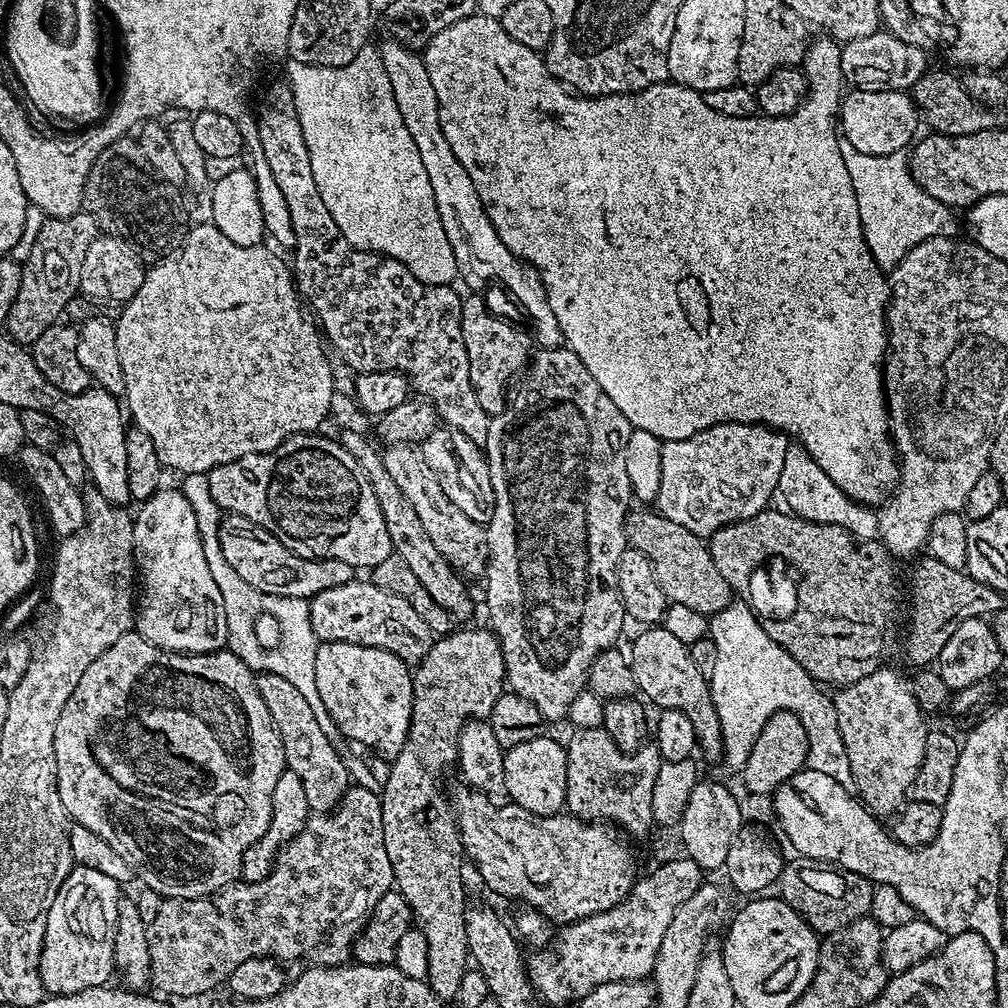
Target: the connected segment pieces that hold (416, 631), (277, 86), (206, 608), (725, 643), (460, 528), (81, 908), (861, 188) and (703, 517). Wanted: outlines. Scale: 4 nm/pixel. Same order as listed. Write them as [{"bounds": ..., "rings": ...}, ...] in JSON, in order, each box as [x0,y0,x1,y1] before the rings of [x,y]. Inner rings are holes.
[{"bounds":[307,578,434,666],"rings":[[[353,578],[346,582],[346,586],[322,590],[322,594],[313,596],[307,603],[310,606],[310,626],[315,639],[320,642],[376,647],[396,655],[409,666],[419,662],[434,643],[430,626],[422,622],[418,610],[414,610],[406,598],[398,598],[398,594],[390,594],[367,579]]]},{"bounds":[255,78,490,446],"rings":[[[280,78],[265,90],[255,117],[262,151],[271,173],[274,174],[275,185],[282,190],[294,228],[296,245],[290,252],[294,283],[306,304],[308,299],[307,307],[316,311],[315,319],[327,343],[336,347],[337,354],[345,360],[341,361],[353,373],[374,370],[395,370],[402,373],[409,385],[415,391],[417,388],[420,391],[417,393],[432,403],[441,425],[458,430],[466,434],[470,442],[483,446],[490,417],[486,410],[482,410],[478,403],[478,394],[474,394],[474,386],[470,382],[470,358],[466,354],[466,342],[462,342],[460,315],[464,302],[461,293],[456,293],[452,284],[422,282],[414,278],[414,274],[410,274],[410,270],[406,270],[402,262],[389,256],[381,256],[379,252],[359,251],[346,242],[342,230],[338,230],[338,222],[330,218],[330,210],[326,210],[322,194],[318,194],[318,182],[314,182],[314,170],[310,170],[306,138],[302,134],[292,87],[288,85],[287,79]]]},{"bounds":[132,486,228,652],"rings":[[[161,486],[157,488],[150,499],[143,501],[139,505],[140,509],[135,509],[132,529],[134,530],[134,568],[138,573],[138,615],[134,620],[135,631],[140,633],[142,638],[146,638],[154,646],[165,648],[167,652],[219,652],[228,644],[228,627],[226,626],[226,606],[224,605],[224,595],[222,590],[218,590],[218,585],[214,578],[210,578],[210,566],[206,566],[206,554],[202,554],[202,540],[198,534],[198,520],[194,518],[194,508],[190,502],[186,502],[183,491],[179,487],[167,488]]]},{"bounds":[708,600,856,789],"rings":[[[734,600],[722,611],[716,612],[709,619],[708,632],[718,648],[718,662],[709,684],[723,732],[723,763],[736,770],[743,769],[762,726],[774,713],[789,711],[798,714],[806,726],[807,767],[830,774],[834,782],[851,789],[856,779],[850,770],[850,758],[842,741],[836,702],[825,693],[827,691],[819,681],[766,634],[755,612],[744,601]]]},{"bounds":[382,444,486,577],"rings":[[[393,444],[383,449],[382,455],[390,478],[394,478],[402,494],[406,494],[406,499],[414,506],[414,511],[422,522],[422,530],[426,530],[426,538],[430,538],[430,542],[438,546],[449,564],[465,577],[483,577],[486,572],[485,529],[467,514],[462,514],[462,510],[458,510],[458,506],[454,506],[450,498],[446,498],[446,490],[442,490],[434,470],[426,466],[423,451],[411,444]]]},{"bounds":[40,867,122,996],"rings":[[[73,867],[72,872],[62,882],[58,894],[54,898],[54,906],[50,906],[50,914],[46,918],[46,934],[40,955],[40,978],[45,993],[53,996],[69,996],[82,990],[102,988],[114,976],[114,930],[118,918],[118,902],[122,898],[122,885],[101,871],[83,867]]]},{"bounds":[840,139,950,270],"rings":[[[841,139],[840,149],[850,170],[850,182],[858,198],[858,214],[864,231],[864,241],[876,263],[885,270],[891,270],[926,238],[934,238],[945,231],[950,209],[926,192],[912,177],[910,160],[904,152],[889,156],[862,154],[846,139]]]},{"bounds":[655,424,789,538],"rings":[[[715,424],[690,438],[665,440],[661,446],[661,485],[655,507],[670,522],[686,526],[696,538],[711,538],[724,524],[733,524],[765,511],[768,499],[777,495],[782,478],[782,462],[786,462],[789,437],[767,424]]]}]

